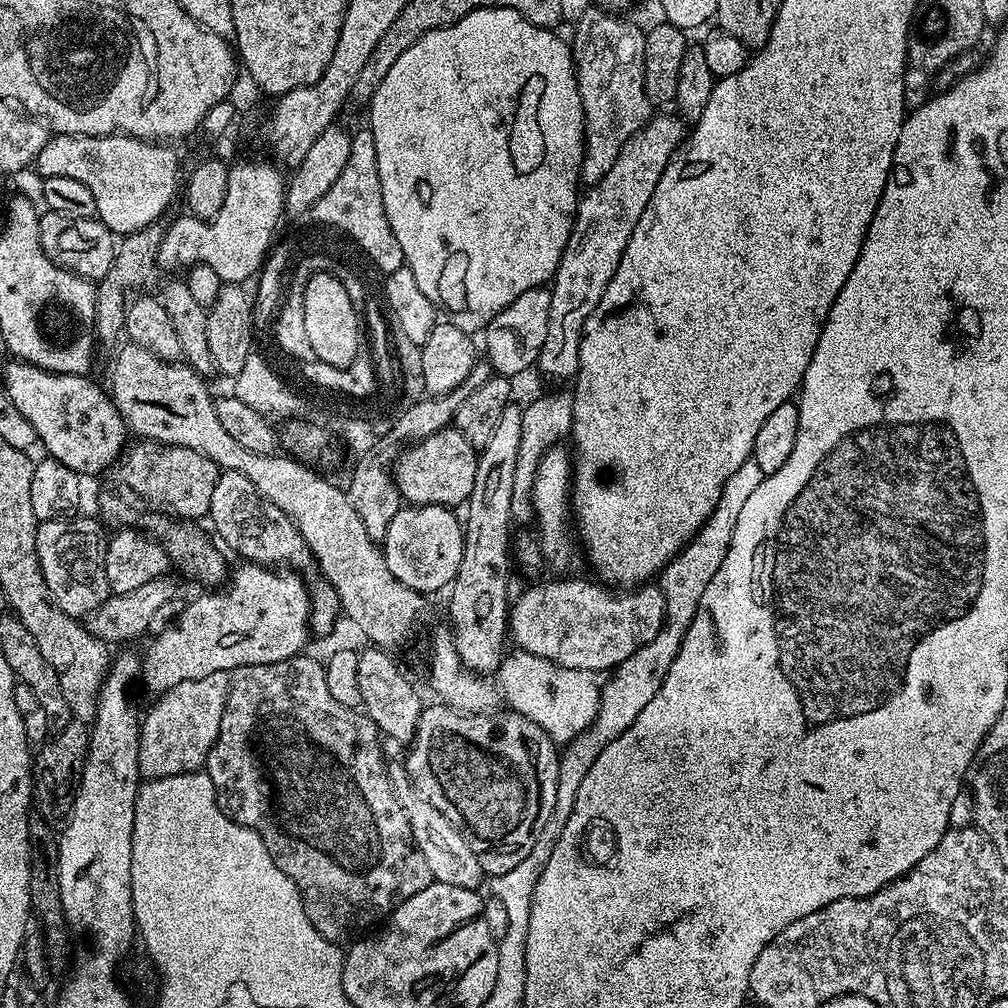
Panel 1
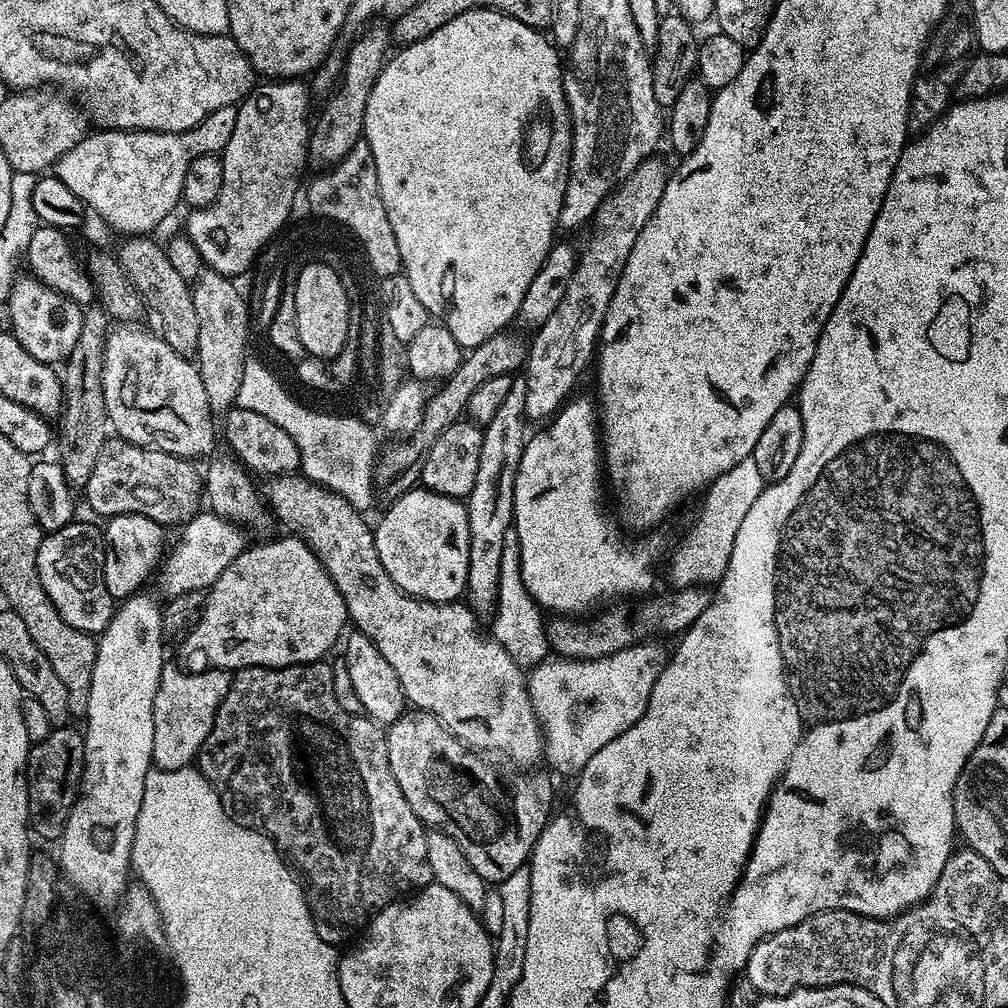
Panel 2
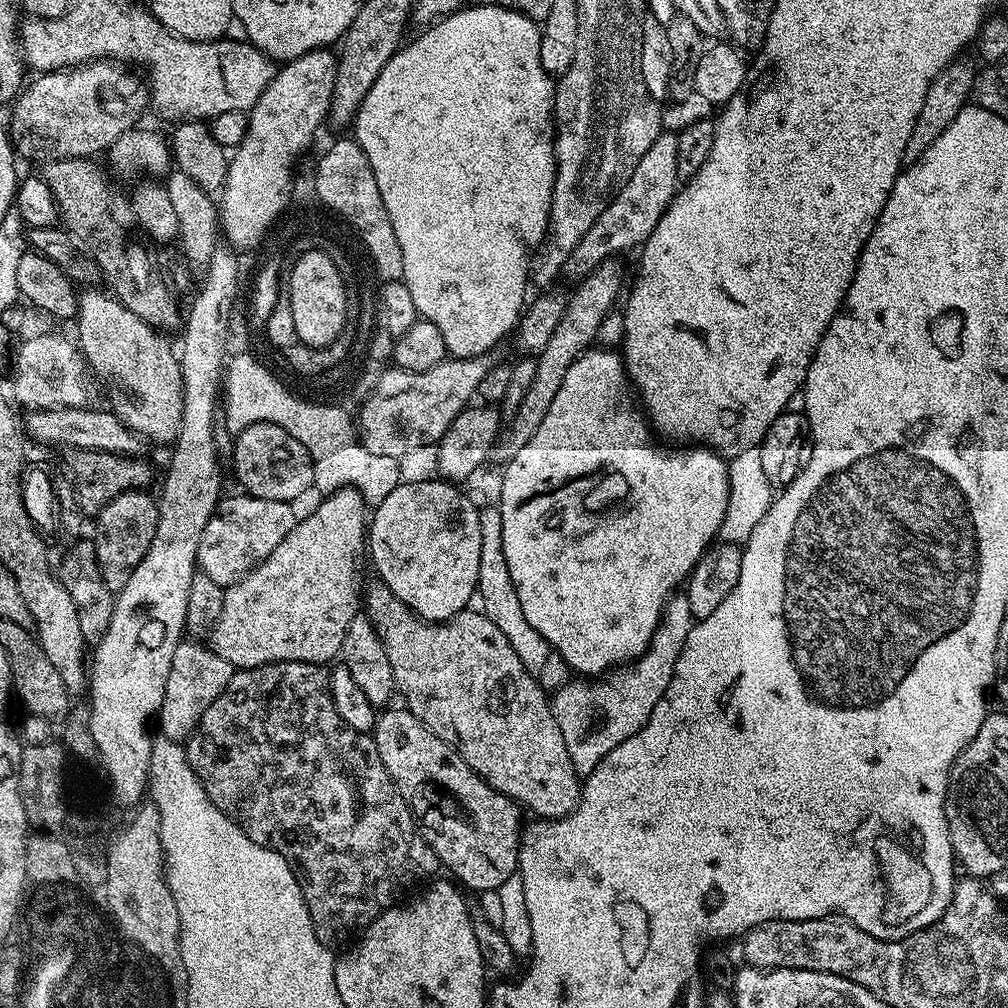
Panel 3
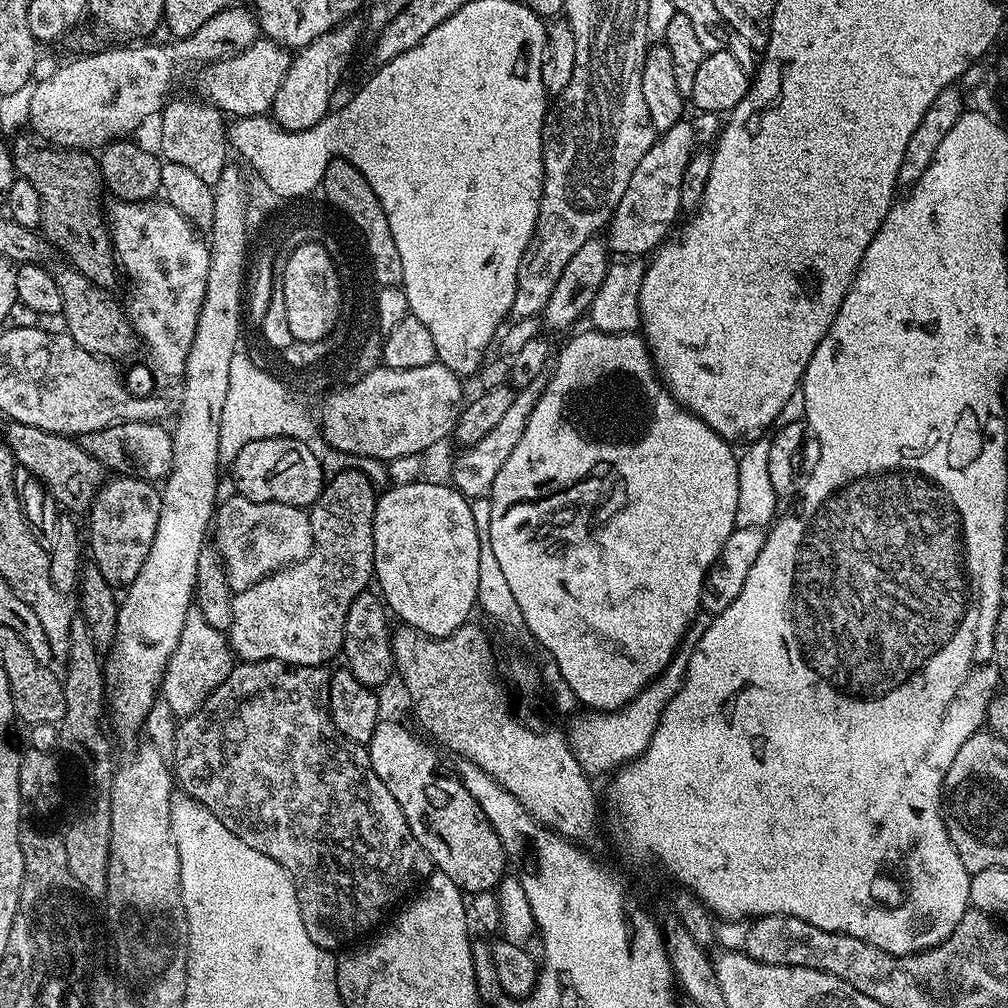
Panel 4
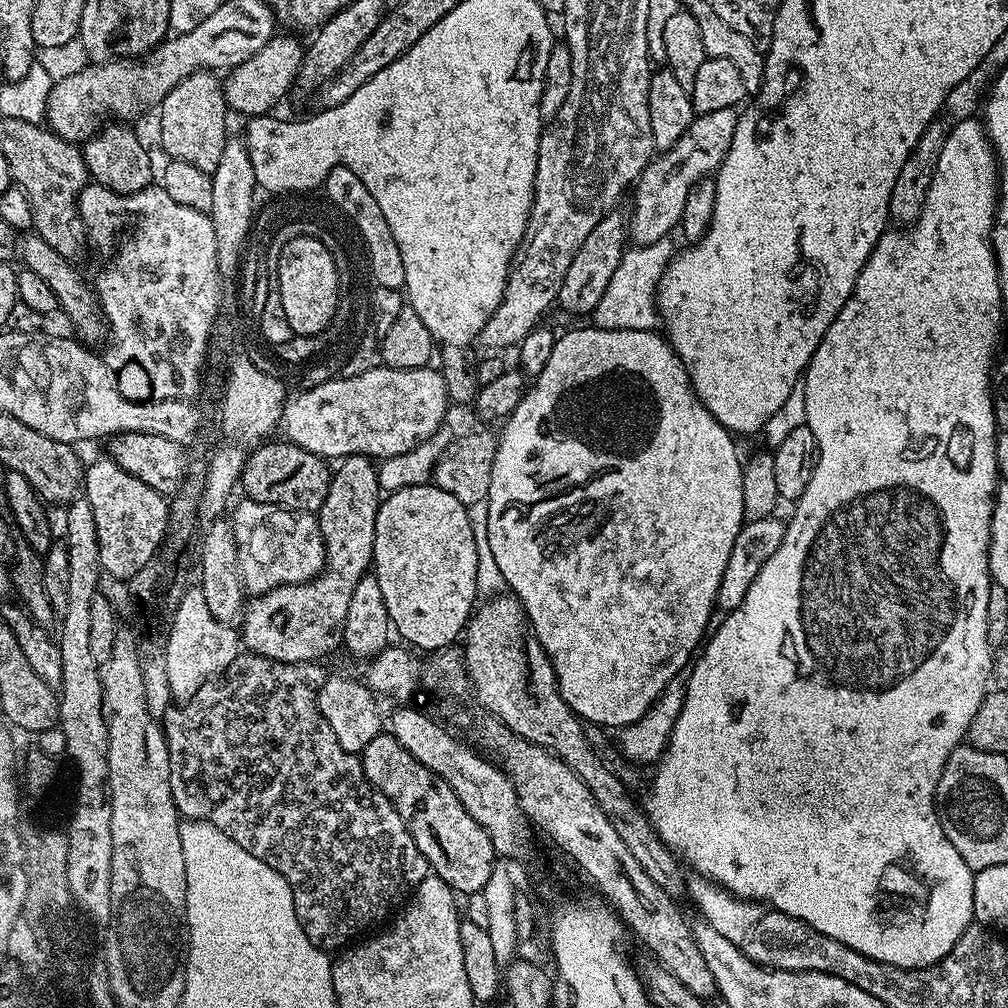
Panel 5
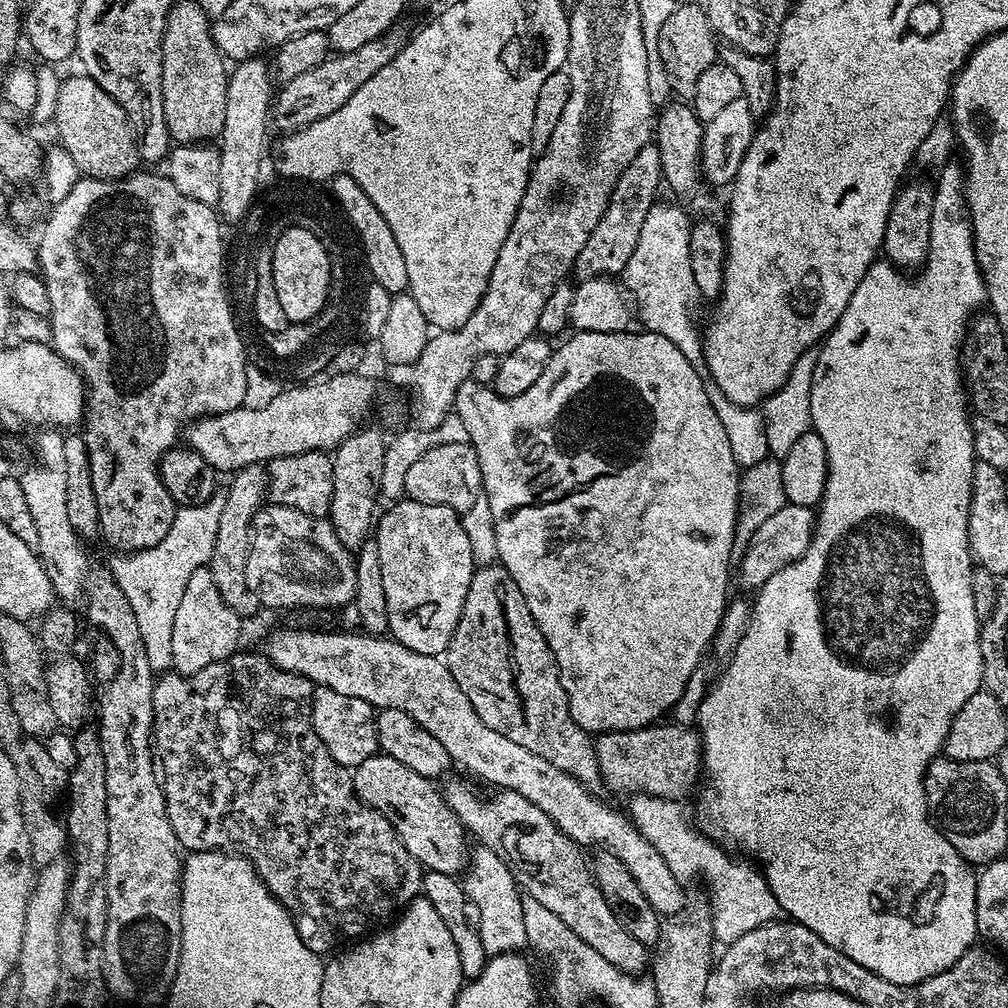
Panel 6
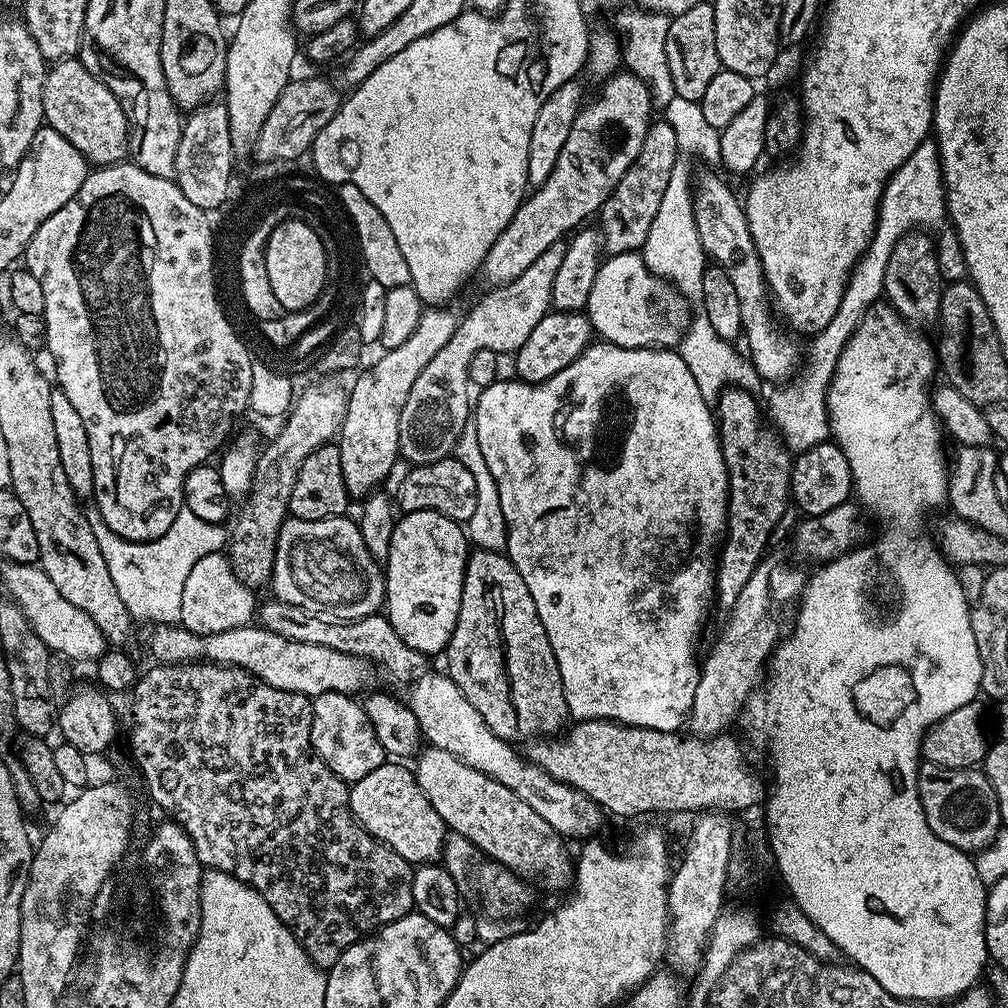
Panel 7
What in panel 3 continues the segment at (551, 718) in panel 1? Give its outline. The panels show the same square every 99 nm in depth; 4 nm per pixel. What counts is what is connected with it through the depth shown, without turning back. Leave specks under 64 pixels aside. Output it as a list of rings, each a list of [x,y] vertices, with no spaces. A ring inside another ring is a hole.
[[[677,590],[664,604],[664,612],[647,650],[639,660],[610,672],[599,680],[576,679],[564,685],[551,699],[552,713],[570,754],[577,775],[587,776],[615,746],[621,745],[646,724],[654,706],[669,688],[674,666],[685,646],[695,616],[690,610],[689,596]]]

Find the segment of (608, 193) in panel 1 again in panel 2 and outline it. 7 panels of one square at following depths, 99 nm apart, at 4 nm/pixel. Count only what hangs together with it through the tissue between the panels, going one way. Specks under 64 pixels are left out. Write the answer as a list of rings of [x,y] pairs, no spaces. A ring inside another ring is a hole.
[[[656,159],[641,161],[616,187],[616,191],[605,198],[595,214],[592,233],[584,249],[579,249],[574,278],[570,278],[570,286],[566,286],[561,304],[555,308],[554,314],[550,314],[550,318],[546,318],[541,328],[535,329],[533,336],[536,337],[531,337],[528,359],[522,369],[528,387],[524,415],[529,421],[544,422],[559,412],[573,395],[572,387],[579,382],[584,367],[593,363],[600,327],[606,318],[610,298],[614,298],[618,278],[622,278],[626,258],[630,258],[630,250],[634,250],[634,241],[638,239],[638,234],[642,234],[642,226],[646,226],[654,214],[670,175],[669,169],[664,169],[663,162]]]

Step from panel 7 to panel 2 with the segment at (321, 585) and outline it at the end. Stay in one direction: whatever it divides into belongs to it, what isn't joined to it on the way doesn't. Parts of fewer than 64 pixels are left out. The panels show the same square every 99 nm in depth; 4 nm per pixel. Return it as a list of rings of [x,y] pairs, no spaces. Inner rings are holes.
[[[201,510],[195,516],[185,520],[182,525],[184,533],[176,545],[171,545],[170,551],[163,559],[159,569],[160,592],[164,598],[171,598],[178,594],[186,594],[186,590],[198,590],[204,592],[212,587],[212,583],[238,558],[238,554],[244,551],[246,541],[239,527],[231,520],[222,518],[211,510]]]

